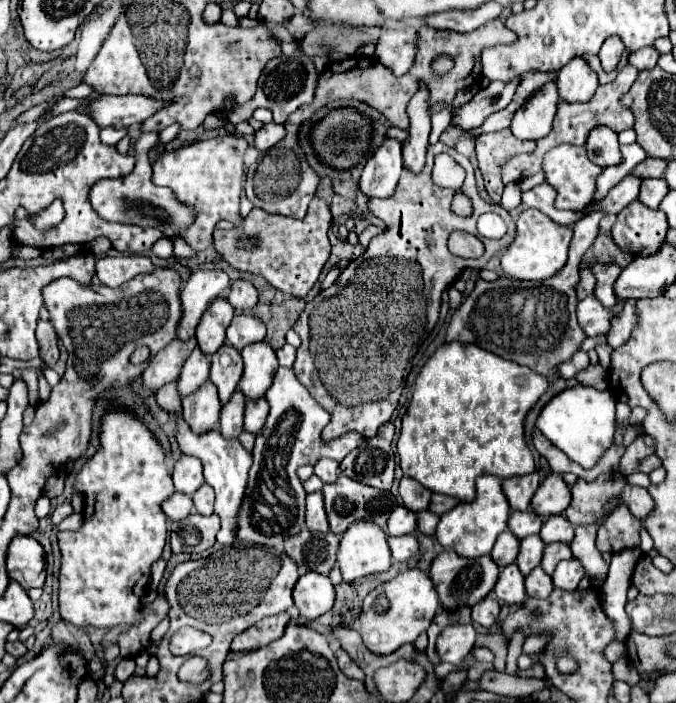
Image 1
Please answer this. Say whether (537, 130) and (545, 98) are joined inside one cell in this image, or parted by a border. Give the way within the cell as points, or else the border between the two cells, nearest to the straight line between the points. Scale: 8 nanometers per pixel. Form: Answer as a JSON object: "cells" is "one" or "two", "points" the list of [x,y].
{"cells":"one","points":[[533,114]]}

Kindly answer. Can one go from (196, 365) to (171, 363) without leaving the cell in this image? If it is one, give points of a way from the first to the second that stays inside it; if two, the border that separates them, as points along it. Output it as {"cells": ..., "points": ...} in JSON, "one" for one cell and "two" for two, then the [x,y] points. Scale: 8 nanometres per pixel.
{"cells":"two","points":[[177,381],[182,371],[182,367],[184,367],[184,363],[186,363],[188,357],[190,357],[192,351],[197,346]]}

